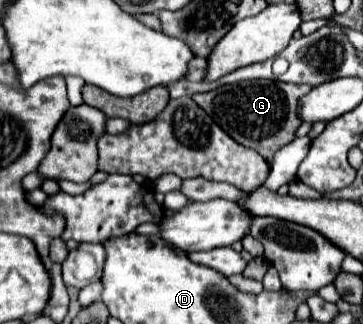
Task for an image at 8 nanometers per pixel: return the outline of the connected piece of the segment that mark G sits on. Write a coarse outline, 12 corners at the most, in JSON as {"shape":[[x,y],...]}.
{"shape":[[249,80],[191,98],[269,164],[307,84]]}

